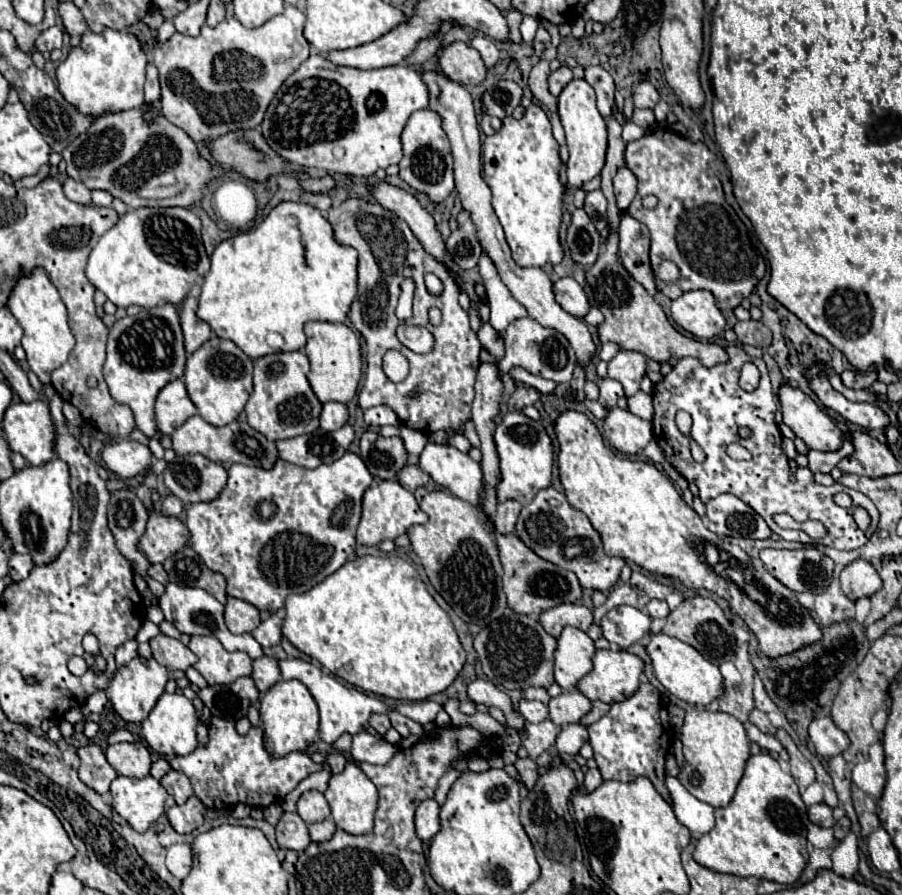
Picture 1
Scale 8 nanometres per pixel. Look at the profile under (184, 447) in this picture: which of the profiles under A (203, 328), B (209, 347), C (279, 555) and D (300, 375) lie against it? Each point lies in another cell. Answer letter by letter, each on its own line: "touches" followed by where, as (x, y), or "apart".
A: apart
B: touches (215, 425)
C: touches (253, 465)
D: touches (258, 431)

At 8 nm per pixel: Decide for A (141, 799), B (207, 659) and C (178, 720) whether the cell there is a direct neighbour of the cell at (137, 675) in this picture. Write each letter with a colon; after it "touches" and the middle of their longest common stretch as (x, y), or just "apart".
A: apart
B: apart
C: touches (152, 708)

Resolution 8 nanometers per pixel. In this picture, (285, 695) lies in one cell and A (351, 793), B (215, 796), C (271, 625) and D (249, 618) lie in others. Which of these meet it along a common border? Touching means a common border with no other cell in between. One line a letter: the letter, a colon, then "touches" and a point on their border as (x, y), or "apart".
A: apart
B: touches (282, 755)
C: apart
D: apart

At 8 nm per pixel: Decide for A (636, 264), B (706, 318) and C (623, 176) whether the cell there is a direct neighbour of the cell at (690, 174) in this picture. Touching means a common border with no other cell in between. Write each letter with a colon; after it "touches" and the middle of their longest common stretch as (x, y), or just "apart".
A: touches (648, 233)
B: touches (701, 289)
C: touches (637, 183)

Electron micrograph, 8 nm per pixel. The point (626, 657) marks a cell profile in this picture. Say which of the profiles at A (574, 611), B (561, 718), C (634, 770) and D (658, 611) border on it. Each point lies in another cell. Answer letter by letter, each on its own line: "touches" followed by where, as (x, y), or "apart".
A: apart
B: touches (584, 694)
C: touches (631, 695)
D: apart

